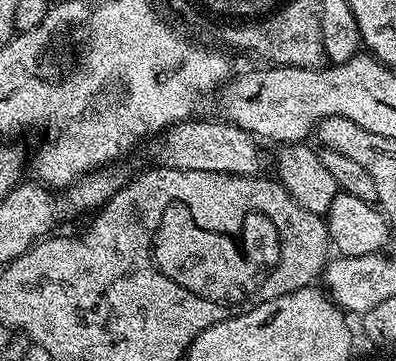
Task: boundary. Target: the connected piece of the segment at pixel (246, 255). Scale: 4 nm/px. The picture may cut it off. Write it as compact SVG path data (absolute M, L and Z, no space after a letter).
M180 197L168 201L158 219L160 227L148 237L146 259L150 269L174 287L176 297L180 289L204 303L216 301L216 297L230 299L230 307L243 313L268 301L264 275L278 267L278 253L284 249L284 241L276 233L276 221L268 211L260 207L246 209L238 227L234 227L234 235L220 235L220 239L204 233L202 223L192 223Z

